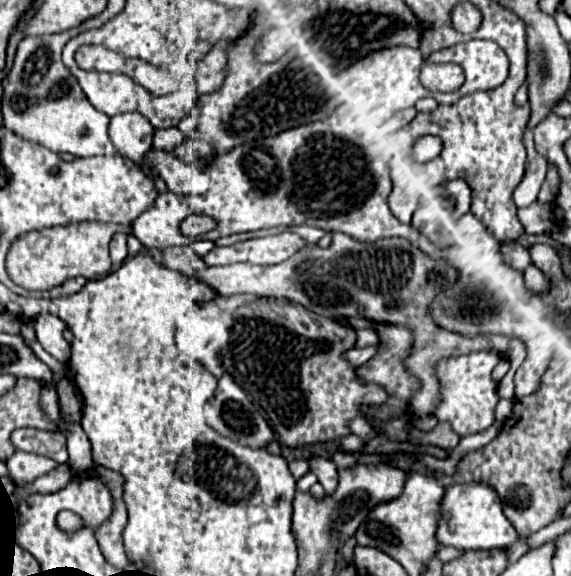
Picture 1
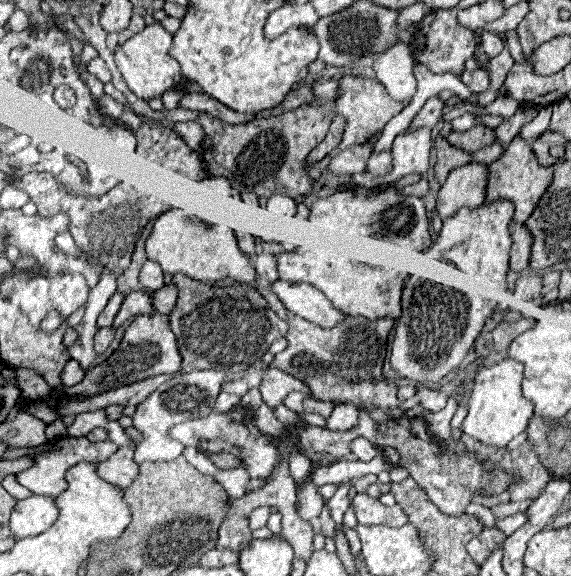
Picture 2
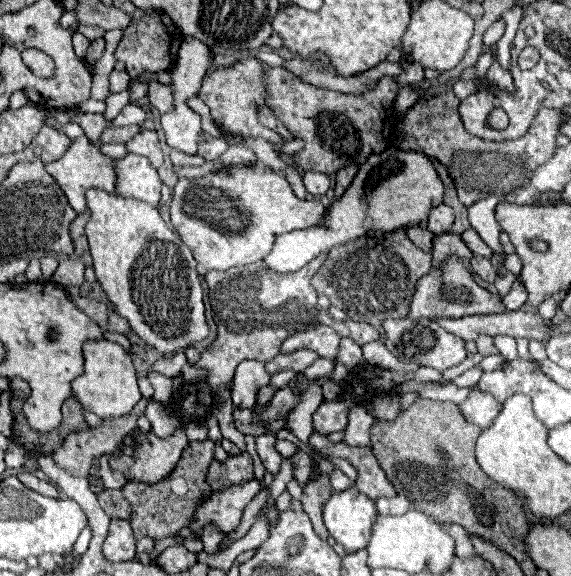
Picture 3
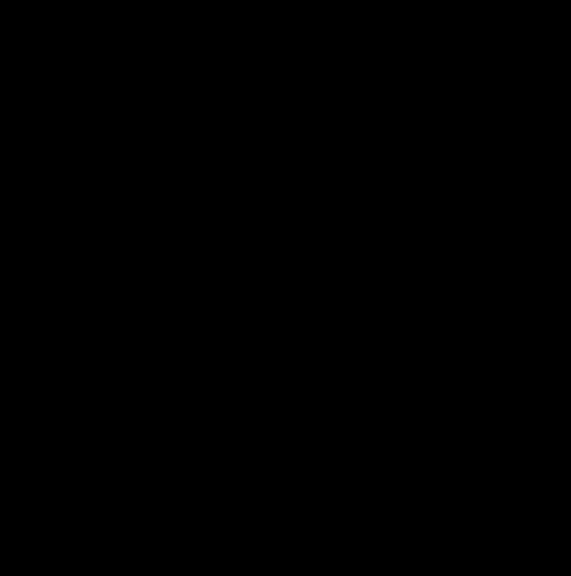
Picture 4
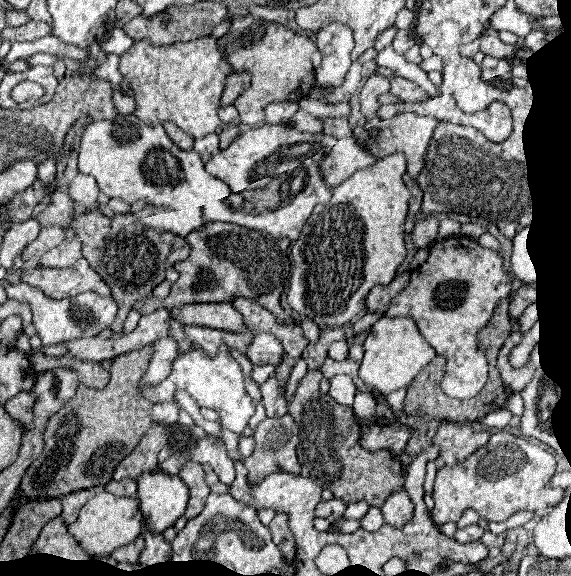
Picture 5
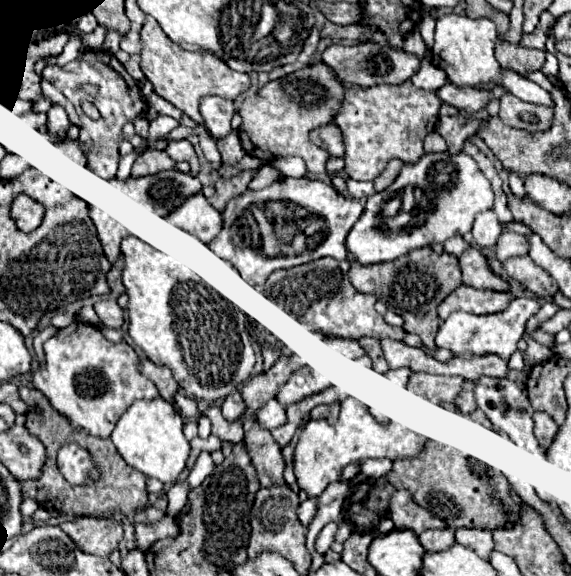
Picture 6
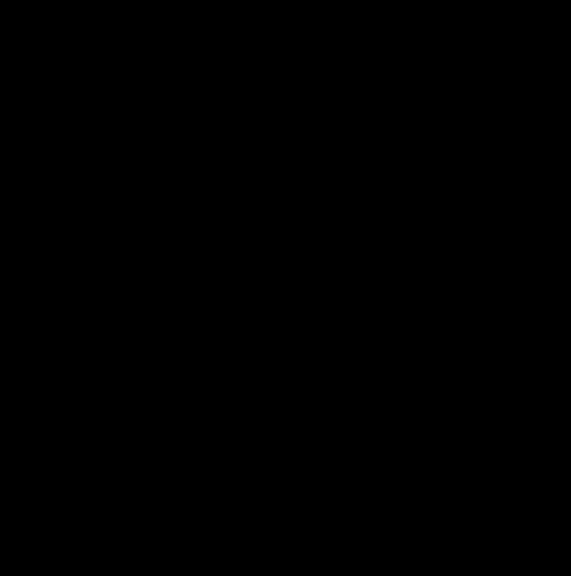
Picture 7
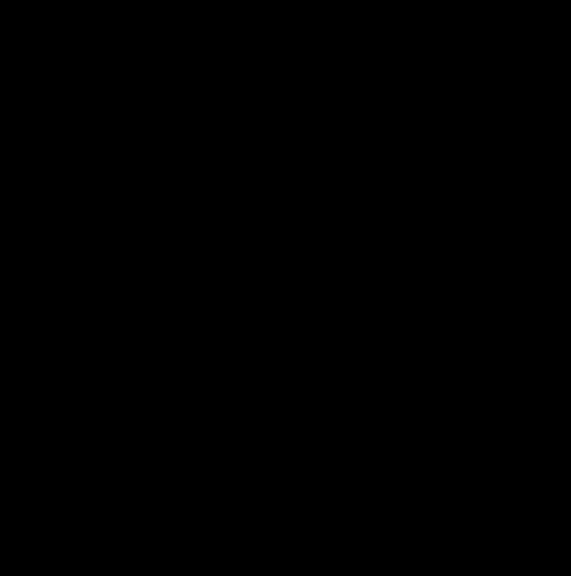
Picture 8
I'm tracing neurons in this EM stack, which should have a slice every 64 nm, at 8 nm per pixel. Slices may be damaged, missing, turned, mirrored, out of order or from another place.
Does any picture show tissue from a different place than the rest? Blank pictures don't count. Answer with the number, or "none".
1

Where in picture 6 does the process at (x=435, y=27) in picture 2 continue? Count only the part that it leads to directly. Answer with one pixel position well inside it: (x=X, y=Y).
(x=184, y=78)

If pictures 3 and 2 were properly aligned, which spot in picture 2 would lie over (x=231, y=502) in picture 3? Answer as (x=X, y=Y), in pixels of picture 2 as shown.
(x=378, y=542)

